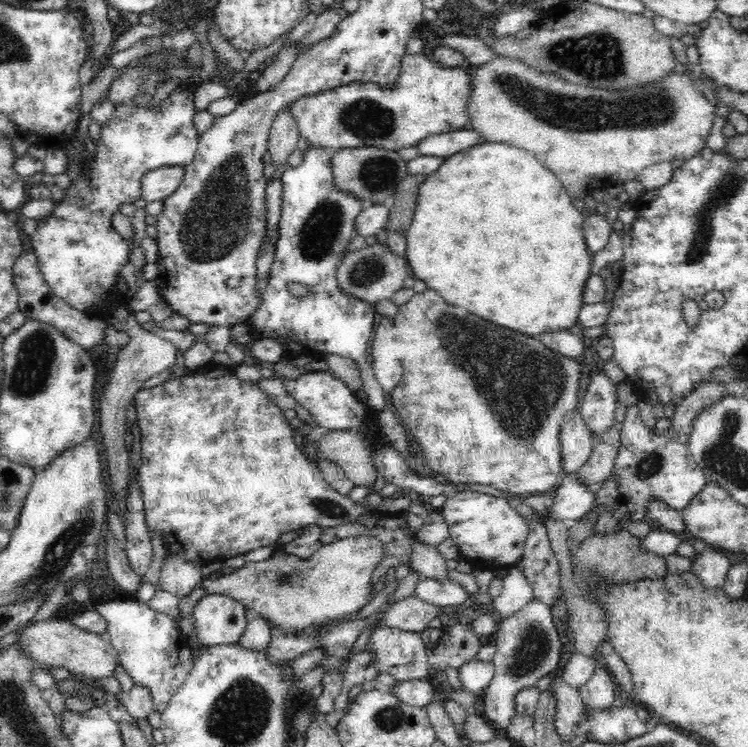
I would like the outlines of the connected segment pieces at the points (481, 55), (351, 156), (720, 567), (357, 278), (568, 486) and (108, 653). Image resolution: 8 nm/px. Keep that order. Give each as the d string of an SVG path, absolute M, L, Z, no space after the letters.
M459 34L439 37L436 39L436 46L464 53L469 68L482 66L498 56L482 40Z
M374 147L342 148L333 156L336 185L362 197L364 204L382 204L393 197L398 183L408 174L406 161L396 151Z
M708 545L694 560L689 572L698 576L708 587L722 587L730 568L730 560L726 558L724 550L716 545Z
M376 242L359 250L348 253L338 266L338 281L351 296L363 298L375 309L380 300L391 300L392 296L404 286L406 276L411 274L406 256L394 255L388 245Z
M575 473L563 474L557 488L556 500L550 504L546 516L570 523L580 520L596 506L596 486L580 484Z
M48 618L34 624L26 624L20 629L20 638L16 645L38 664L49 664L52 667L64 666L72 673L84 674L91 678L113 676L116 663L120 662L119 653L105 635L96 635L78 629L70 620L56 621Z

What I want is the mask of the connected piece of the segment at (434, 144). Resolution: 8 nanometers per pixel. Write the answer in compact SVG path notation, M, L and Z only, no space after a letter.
M467 128L432 135L421 141L417 145L418 155L438 156L442 157L442 159L464 151L466 148L472 148L476 144L486 142L477 132L468 130Z

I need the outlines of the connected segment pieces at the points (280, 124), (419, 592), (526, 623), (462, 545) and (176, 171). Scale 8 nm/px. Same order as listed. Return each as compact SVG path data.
M290 103L286 104L276 114L274 120L272 120L272 126L270 126L267 151L272 157L271 164L274 168L288 163L289 157L298 145L298 125L291 115L289 106Z
M447 574L442 580L422 578L416 584L414 594L416 598L437 606L457 605L472 596L463 587L460 587L459 581L454 583L449 581Z
M536 597L526 604L524 608L518 610L516 614L512 614L506 619L497 618L497 621L496 632L498 633L498 638L496 638L495 653L492 660L495 666L495 673L487 687L487 695L483 697L484 708L482 708L481 713L486 717L492 728L505 730L515 715L515 694L523 688L534 686L539 678L547 676L558 668L560 650L562 650L564 639L554 626L549 606L540 602Z
M462 491L448 497L439 509L460 557L473 569L497 572L502 566L516 565L522 559L525 540L531 529L529 520L521 516L511 503L507 499L480 492Z
M172 165L152 169L143 176L142 197L147 203L170 196L183 182L186 166Z

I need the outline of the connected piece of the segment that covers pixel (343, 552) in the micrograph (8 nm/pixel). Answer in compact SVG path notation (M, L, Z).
M370 536L349 537L321 545L308 558L300 558L297 554L280 554L276 550L269 560L250 563L250 566L243 566L236 570L226 570L216 580L209 578L200 583L206 595L208 593L223 593L224 596L230 596L255 612L257 616L272 622L280 632L296 637L302 630L306 630L310 626L326 624L326 621L334 619L342 619L343 622L347 616L358 612L362 606L366 606L371 601L370 580L372 580L372 575L383 555L383 544L376 538Z

